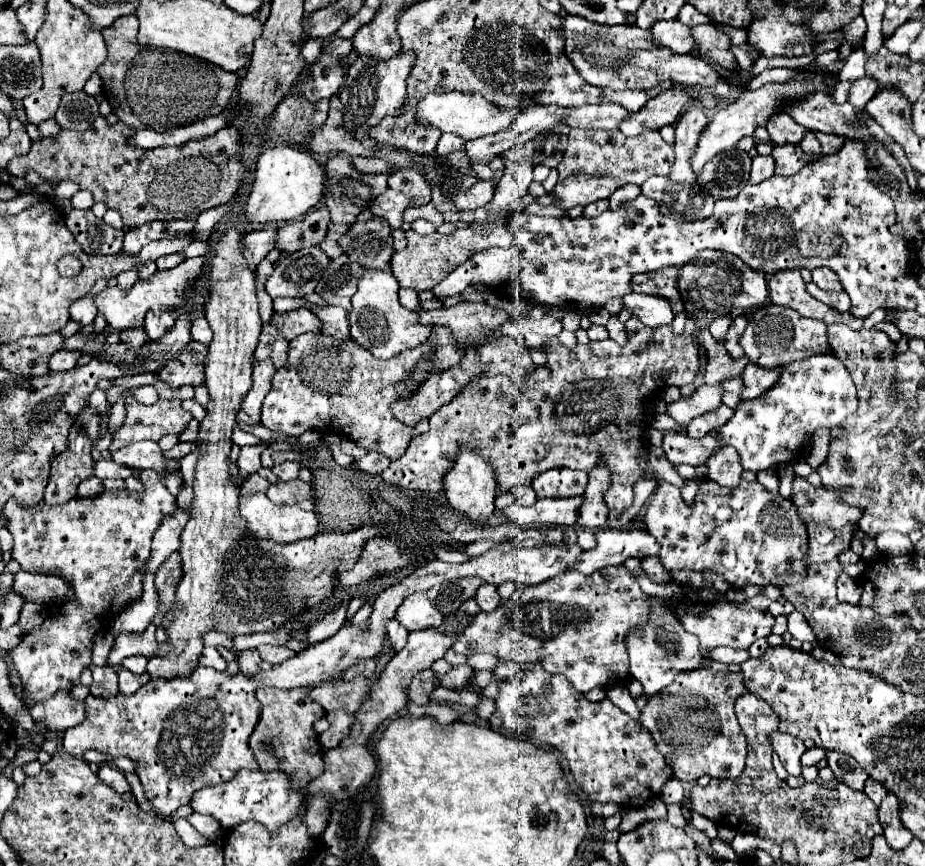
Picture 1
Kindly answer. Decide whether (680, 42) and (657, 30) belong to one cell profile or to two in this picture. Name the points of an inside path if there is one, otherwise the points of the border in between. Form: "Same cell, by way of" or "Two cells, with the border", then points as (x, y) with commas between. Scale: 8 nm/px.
Same cell, by way of (669, 36)

